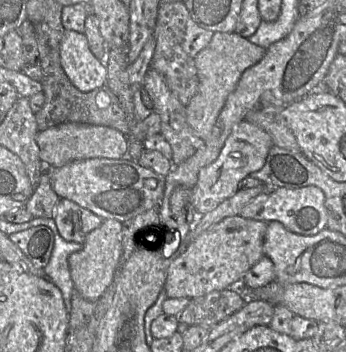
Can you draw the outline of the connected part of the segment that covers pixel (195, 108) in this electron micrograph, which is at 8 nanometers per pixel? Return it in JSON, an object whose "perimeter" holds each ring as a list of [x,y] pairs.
{"perimeter":[[[236,32],[214,33],[208,46],[196,56],[198,89],[186,105],[186,121],[196,136],[203,140],[208,138],[227,97],[236,88],[242,73],[258,63],[266,51],[267,49]]]}

